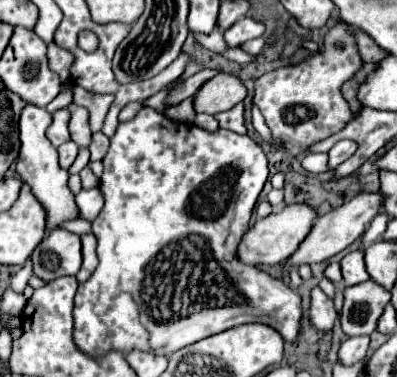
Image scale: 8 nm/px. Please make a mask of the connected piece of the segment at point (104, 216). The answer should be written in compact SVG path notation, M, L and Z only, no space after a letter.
M142 108L132 120L120 122L116 134L110 138L110 148L108 148L108 154L104 156L102 164L104 164L104 174L100 178L100 190L104 194L104 208L98 214L98 218L92 222L92 232L98 240L100 264L94 270L94 274L88 278L88 282L78 286L76 306L74 306L74 342L82 352L92 354L92 356L102 356L110 350L130 352L134 348L140 348L140 350L152 350L158 354L172 354L172 352L176 352L188 344L194 344L202 338L208 338L212 334L218 334L218 332L224 332L228 328L248 324L248 322L268 324L268 326L276 328L286 342L296 342L300 328L302 328L300 296L294 290L290 290L282 280L264 274L256 266L246 266L236 260L236 246L242 240L244 230L250 228L248 222L250 222L256 198L262 192L264 182L268 178L266 154L250 136L242 136L242 134L236 134L230 130L206 132L194 124L176 122L176 120L170 120L166 114Z

